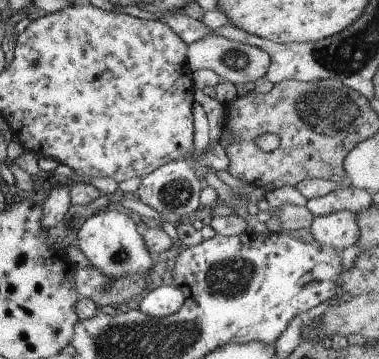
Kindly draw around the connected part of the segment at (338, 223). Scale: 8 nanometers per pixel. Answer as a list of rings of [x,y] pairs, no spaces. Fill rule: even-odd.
[[[338,210],[332,214],[316,216],[312,219],[309,232],[318,244],[326,244],[342,251],[352,246],[360,236],[356,217],[350,210]]]

